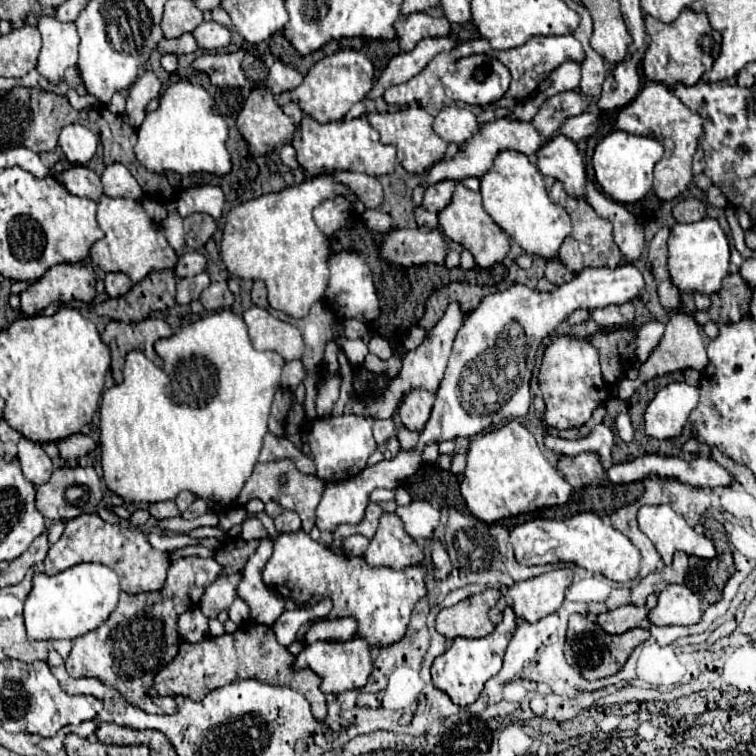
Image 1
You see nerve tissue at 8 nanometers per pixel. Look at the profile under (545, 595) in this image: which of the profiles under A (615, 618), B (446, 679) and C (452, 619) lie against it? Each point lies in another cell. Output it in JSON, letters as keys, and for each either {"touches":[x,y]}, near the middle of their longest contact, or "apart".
{"A":"apart","B":{"touches":[512,610]},"C":{"touches":[493,606]}}

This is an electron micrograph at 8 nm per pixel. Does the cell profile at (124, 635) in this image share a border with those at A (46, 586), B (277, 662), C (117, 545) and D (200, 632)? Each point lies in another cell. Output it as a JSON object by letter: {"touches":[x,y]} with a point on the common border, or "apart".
{"A":{"touches":[102,623]},"B":{"touches":[158,672]},"C":{"touches":[150,590]},"D":{"touches":[178,617]}}

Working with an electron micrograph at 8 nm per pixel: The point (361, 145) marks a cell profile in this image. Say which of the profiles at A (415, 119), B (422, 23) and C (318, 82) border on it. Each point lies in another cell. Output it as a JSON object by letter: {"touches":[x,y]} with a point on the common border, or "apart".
{"A":{"touches":[380,140]},"B":"apart","C":{"touches":[321,122]}}

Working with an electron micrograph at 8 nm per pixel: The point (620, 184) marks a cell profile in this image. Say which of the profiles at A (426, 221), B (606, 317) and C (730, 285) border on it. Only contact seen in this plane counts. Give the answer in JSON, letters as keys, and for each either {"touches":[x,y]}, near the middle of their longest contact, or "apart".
{"A":"apart","B":"apart","C":"apart"}

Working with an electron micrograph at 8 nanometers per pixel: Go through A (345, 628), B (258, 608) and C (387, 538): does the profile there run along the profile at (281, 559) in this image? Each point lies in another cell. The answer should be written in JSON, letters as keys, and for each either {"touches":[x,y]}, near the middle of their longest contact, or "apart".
{"A":{"touches":[344,617]},"B":{"touches":[262,575]},"C":{"touches":[388,566]}}

